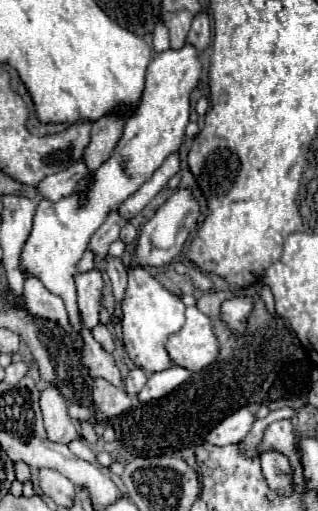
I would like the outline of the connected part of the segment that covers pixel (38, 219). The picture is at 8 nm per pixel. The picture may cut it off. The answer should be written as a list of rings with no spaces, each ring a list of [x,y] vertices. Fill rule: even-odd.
[[[185,44],[181,50],[169,48],[157,54],[147,66],[141,100],[127,116],[123,136],[119,138],[113,154],[93,172],[93,178],[85,188],[83,204],[79,194],[73,192],[71,196],[61,198],[57,202],[43,198],[35,210],[33,228],[21,250],[19,270],[41,280],[51,294],[57,294],[65,302],[65,308],[71,316],[77,352],[81,352],[83,348],[83,340],[79,334],[81,324],[77,294],[73,282],[77,264],[83,252],[87,250],[91,236],[99,230],[105,218],[111,212],[119,210],[121,204],[127,198],[131,198],[139,190],[139,186],[143,186],[153,176],[157,166],[161,166],[161,162],[165,162],[165,158],[173,154],[173,150],[181,148],[181,138],[185,136],[185,126],[189,122],[189,94],[197,86],[199,76],[201,64],[197,58],[197,50],[191,44]]]

